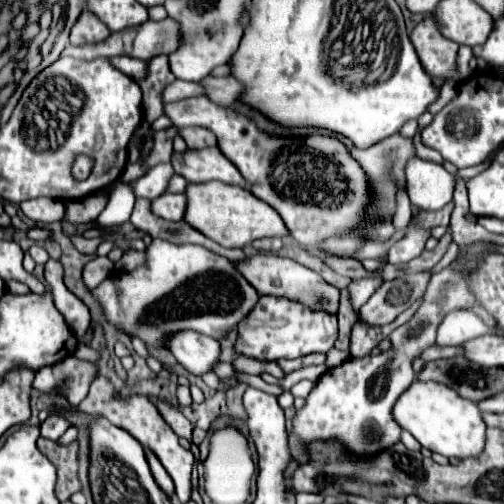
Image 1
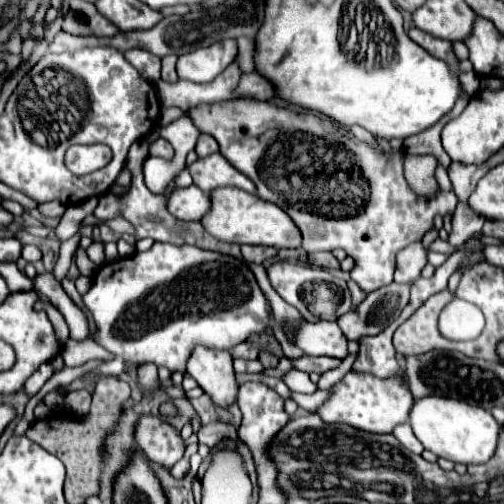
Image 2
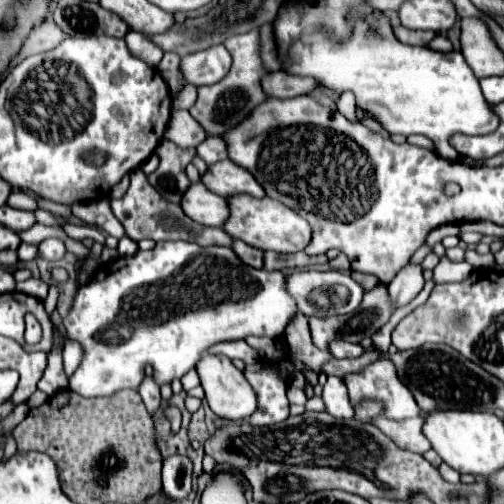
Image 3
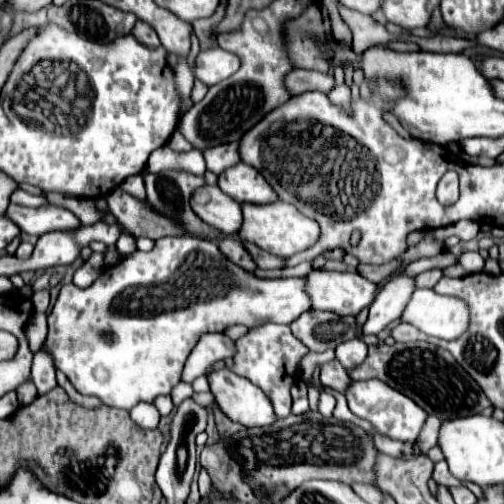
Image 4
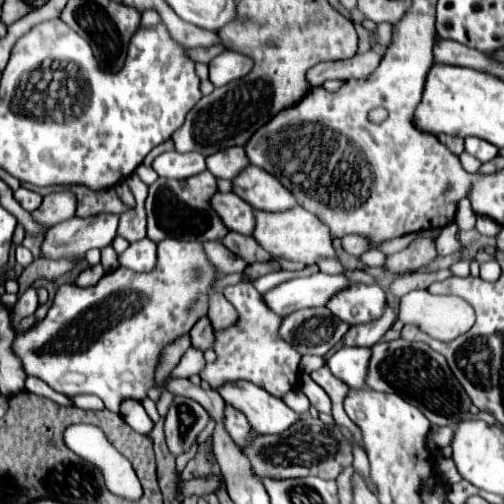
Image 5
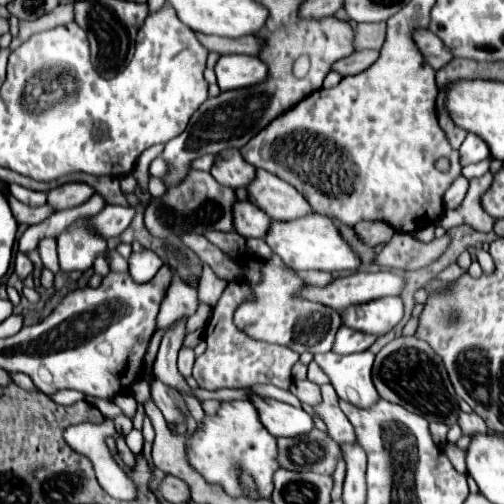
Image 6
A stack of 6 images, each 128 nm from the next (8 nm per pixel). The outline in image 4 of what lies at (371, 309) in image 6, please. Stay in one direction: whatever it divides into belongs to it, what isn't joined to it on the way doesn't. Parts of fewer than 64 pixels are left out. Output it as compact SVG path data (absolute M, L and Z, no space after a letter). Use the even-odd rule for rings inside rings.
M312 270L306 274L306 288L312 310L328 310L338 316L356 316L376 296L376 284L358 272Z

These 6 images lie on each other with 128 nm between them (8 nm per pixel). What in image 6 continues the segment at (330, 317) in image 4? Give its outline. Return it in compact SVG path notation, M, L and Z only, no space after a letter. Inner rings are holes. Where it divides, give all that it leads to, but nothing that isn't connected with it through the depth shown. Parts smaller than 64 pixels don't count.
M276 254L270 260L258 260L258 258L244 260L242 278L254 290L254 300L244 302L234 314L234 324L242 332L246 332L248 336L262 340L262 342L292 348L298 354L302 354L302 352L320 354L320 352L332 350L334 336L342 324L340 314L318 302L308 302L308 300L296 298L294 294L304 286L304 282L298 276L294 276L292 272L288 272ZM306 316L308 316L308 320L306 320ZM298 318L300 318L300 328L298 328Z

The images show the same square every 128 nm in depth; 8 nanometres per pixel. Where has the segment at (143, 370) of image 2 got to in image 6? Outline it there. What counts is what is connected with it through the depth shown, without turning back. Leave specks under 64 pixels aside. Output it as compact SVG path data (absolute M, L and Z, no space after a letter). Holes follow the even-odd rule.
M120 392L120 394L114 398L114 404L118 404L118 406L120 406L120 410L122 410L122 414L124 414L124 416L128 416L130 420L134 418L138 404L136 404L136 400L134 400L130 394ZM132 428L132 432L126 436L126 444L128 444L128 448L132 450L132 452L142 452L142 442L144 442L144 436L142 436L142 432L140 430L136 430L136 428Z

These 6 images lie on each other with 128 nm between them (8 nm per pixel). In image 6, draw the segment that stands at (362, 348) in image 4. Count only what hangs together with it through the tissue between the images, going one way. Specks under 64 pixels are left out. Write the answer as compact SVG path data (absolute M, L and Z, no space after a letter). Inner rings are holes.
M370 350L348 356L336 356L334 352L328 352L318 354L314 360L326 372L342 400L360 408L370 408L380 400L370 376L374 362L374 354Z

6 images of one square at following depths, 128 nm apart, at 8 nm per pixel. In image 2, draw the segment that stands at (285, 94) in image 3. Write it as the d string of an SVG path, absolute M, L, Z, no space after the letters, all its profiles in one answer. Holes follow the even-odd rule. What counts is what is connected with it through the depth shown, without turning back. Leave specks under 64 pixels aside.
M250 72L240 78L240 84L236 86L236 96L254 98L254 100L270 100L276 94L274 94L274 86L266 78L262 78L256 72Z

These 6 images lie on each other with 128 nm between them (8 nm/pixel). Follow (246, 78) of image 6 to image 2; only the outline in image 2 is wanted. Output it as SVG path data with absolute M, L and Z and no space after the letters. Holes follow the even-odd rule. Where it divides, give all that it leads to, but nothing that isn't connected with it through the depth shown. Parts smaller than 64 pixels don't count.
M222 40L206 50L182 54L176 62L176 72L182 80L190 82L212 82L232 60L236 58L236 40Z

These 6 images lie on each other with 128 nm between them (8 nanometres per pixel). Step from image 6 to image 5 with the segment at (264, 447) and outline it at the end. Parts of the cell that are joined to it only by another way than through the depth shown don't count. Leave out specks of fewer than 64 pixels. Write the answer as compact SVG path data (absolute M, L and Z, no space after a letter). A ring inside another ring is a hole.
M226 406L226 420L224 420L224 424L226 424L226 430L230 432L230 436L232 436L232 440L240 446L240 448L244 448L254 436L250 436L250 424L248 424L248 420L244 418L244 414L242 412L236 412L232 406Z

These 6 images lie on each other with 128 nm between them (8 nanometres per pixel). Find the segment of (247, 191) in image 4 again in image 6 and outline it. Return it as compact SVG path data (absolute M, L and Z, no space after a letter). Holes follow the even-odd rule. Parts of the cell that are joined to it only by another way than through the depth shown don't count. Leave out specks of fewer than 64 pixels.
M262 168L256 170L256 176L246 190L248 200L264 210L272 220L296 220L312 214L312 208L296 188Z

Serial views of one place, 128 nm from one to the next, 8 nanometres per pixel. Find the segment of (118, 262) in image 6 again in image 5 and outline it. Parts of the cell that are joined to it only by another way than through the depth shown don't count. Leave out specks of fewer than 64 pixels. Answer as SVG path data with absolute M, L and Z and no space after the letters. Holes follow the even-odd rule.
M106 246L100 250L102 252L102 266L106 272L112 272L114 268L118 268L118 262L116 262L116 252L112 246Z

